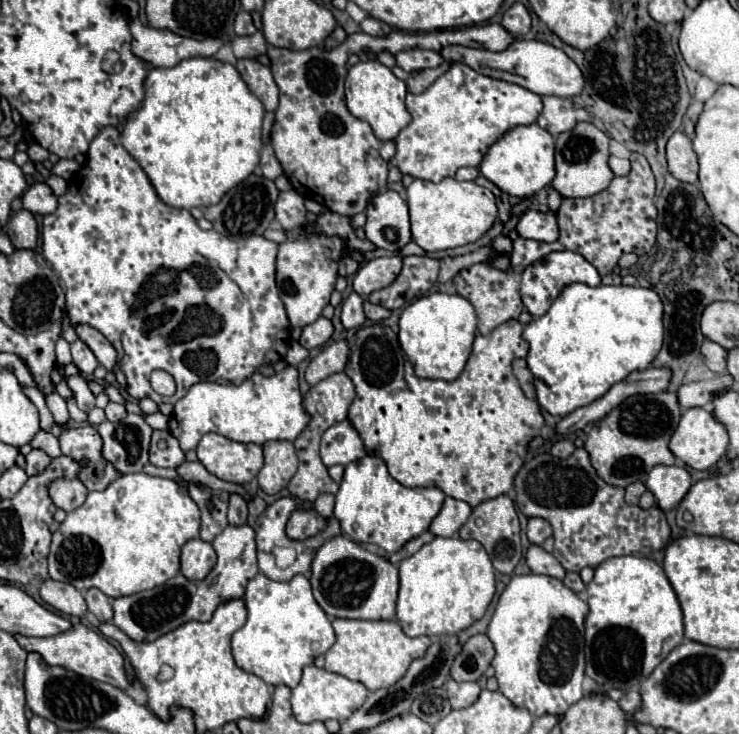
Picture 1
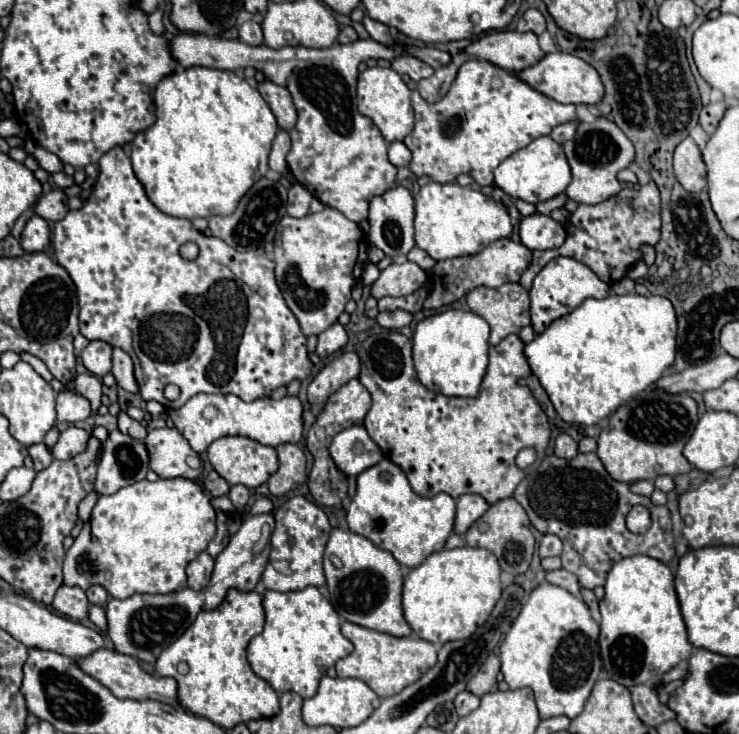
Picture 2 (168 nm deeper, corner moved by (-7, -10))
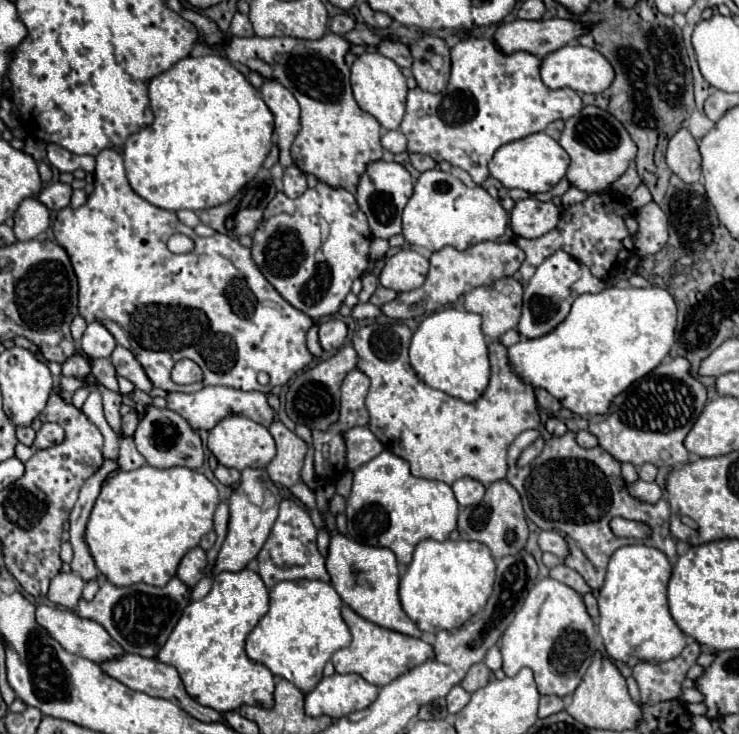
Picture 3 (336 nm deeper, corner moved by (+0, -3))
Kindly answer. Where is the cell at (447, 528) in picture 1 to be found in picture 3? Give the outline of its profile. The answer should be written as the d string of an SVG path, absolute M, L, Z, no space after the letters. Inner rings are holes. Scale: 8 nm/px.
M469 476L457 480L453 486L453 492L455 492L455 498L461 506L471 506L471 504L479 504L483 500L483 494L485 494L485 486L479 482L479 480L473 480Z

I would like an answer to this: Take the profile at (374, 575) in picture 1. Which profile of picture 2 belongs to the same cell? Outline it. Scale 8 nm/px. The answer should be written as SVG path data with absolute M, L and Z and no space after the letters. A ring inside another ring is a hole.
M334 529L326 545L324 575L326 575L326 587L330 593L330 603L344 621L350 621L374 631L382 631L394 637L406 637L412 633L402 613L400 565L388 551L376 547L362 535ZM330 555L336 555L342 561L342 569L334 569L334 565L330 563Z

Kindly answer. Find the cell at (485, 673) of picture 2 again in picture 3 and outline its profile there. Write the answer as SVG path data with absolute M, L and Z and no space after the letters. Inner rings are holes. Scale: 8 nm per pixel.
M479 662L479 664L475 664L475 666L469 668L469 672L467 672L467 676L463 678L461 686L463 686L467 692L475 692L475 690L483 688L489 680L491 680L491 670L489 670L483 662Z

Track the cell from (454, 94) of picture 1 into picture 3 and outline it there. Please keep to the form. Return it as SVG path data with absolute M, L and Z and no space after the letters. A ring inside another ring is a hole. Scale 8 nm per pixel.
M463 38L451 48L451 78L445 92L431 94L421 88L409 90L407 94L407 112L401 122L401 132L407 136L407 152L429 154L435 162L447 160L453 166L463 168L475 184L481 184L487 176L487 164L493 158L495 150L507 142L525 138L529 134L541 132L547 124L555 120L569 120L577 116L583 108L581 96L571 88L551 90L543 84L539 76L541 58L529 52L505 54L497 48L493 40L485 38Z

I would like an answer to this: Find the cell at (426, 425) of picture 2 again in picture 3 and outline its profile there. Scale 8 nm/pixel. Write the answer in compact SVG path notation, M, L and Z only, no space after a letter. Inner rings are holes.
M375 322L355 332L353 348L357 350L359 364L357 368L371 378L371 388L367 394L367 410L369 410L369 428L379 438L385 448L393 448L391 452L405 458L411 464L411 474L427 480L439 480L445 484L453 484L463 476L471 476L485 486L495 480L503 480L507 474L507 448L509 444L529 428L539 428L539 410L533 386L525 384L511 370L507 360L507 348L499 342L489 344L489 360L491 360L491 382L483 396L467 404L463 400L451 398L441 390L435 390L421 382L409 364L409 340L411 330L399 322Z

